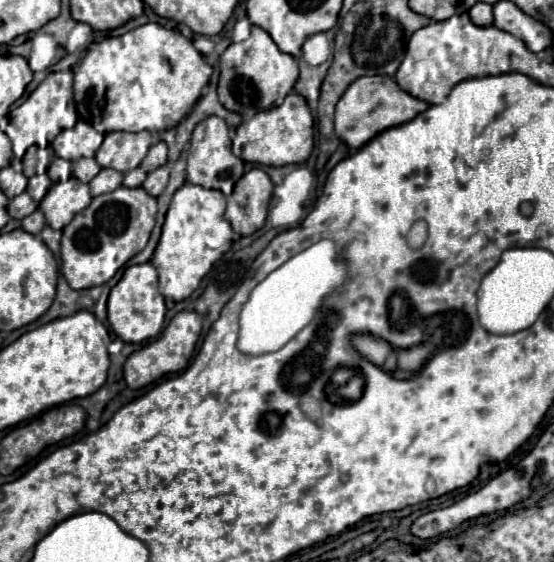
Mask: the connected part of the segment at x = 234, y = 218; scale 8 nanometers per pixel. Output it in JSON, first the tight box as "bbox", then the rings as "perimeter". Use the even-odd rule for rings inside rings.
{"bbox":[226,169,274,235],"perimeter":[[[262,169],[248,171],[234,185],[234,193],[228,197],[226,219],[236,233],[252,235],[264,225],[272,189],[274,185]]]}

